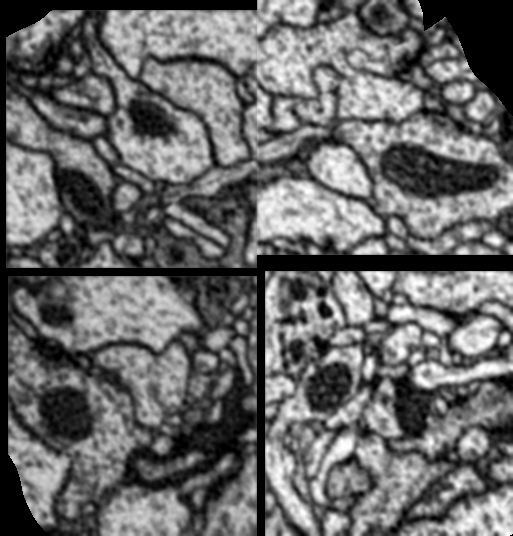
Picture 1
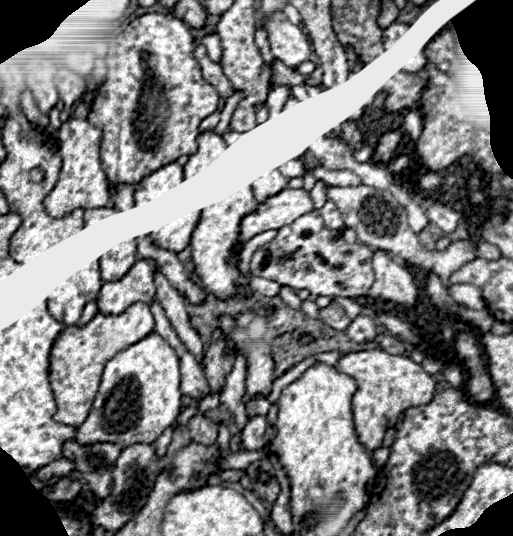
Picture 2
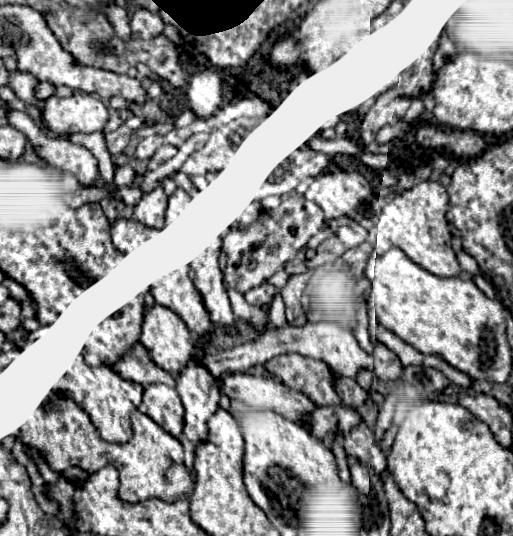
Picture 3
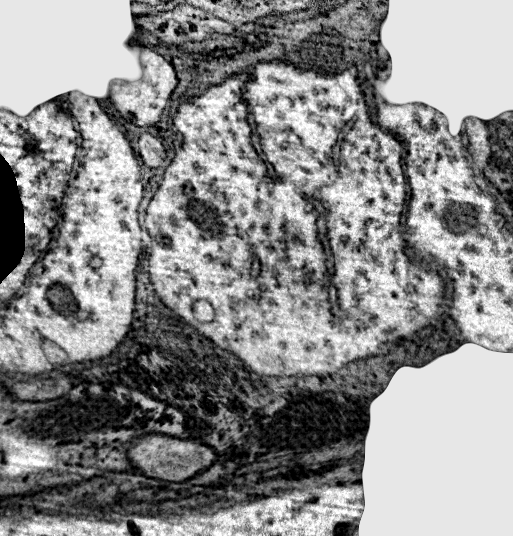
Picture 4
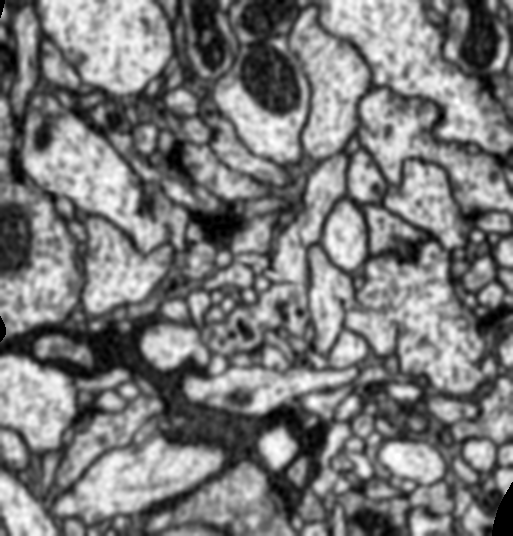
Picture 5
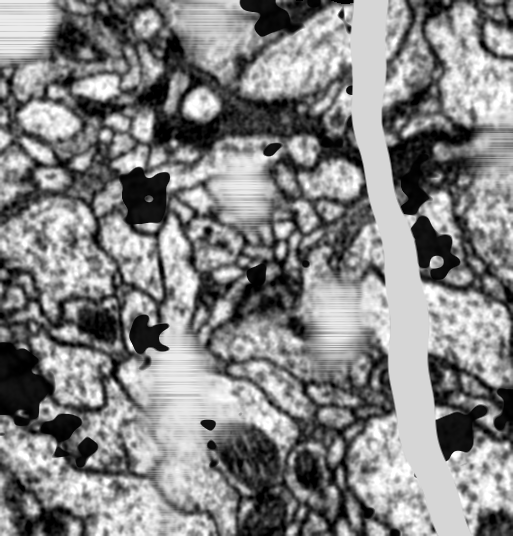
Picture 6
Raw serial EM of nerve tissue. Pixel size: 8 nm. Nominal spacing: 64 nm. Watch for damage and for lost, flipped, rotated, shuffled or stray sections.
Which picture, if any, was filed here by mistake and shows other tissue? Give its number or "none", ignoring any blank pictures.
4

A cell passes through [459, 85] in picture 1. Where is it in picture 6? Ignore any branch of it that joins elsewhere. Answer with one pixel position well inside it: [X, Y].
[15, 299]

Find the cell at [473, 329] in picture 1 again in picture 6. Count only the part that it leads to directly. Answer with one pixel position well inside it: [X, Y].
[54, 121]

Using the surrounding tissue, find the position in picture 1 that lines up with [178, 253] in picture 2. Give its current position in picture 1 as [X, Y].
[304, 168]

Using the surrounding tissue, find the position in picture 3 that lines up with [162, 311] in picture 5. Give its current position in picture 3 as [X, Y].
[359, 229]

